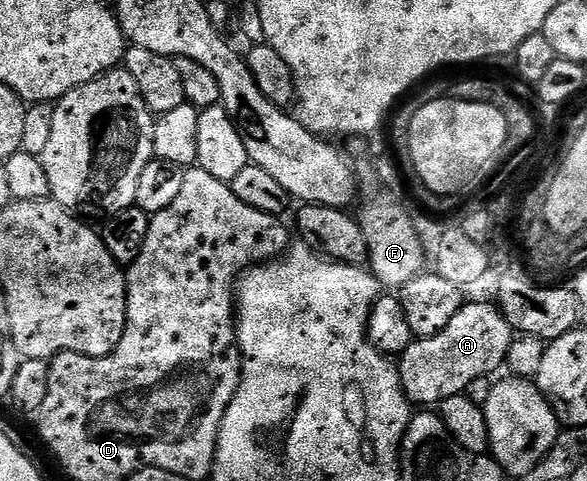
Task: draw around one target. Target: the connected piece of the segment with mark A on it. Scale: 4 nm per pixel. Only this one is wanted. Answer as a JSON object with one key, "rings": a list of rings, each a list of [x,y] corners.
{"rings":[[[467,301],[458,309],[456,316],[448,320],[448,328],[436,332],[436,336],[411,341],[410,347],[402,351],[397,359],[398,376],[406,399],[418,408],[434,408],[452,396],[466,394],[472,380],[480,380],[493,375],[493,370],[503,369],[508,348],[514,343],[515,337],[516,332],[504,320],[497,305],[490,303],[489,306],[486,302]]]}

